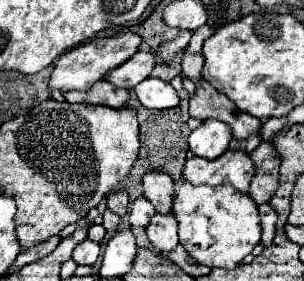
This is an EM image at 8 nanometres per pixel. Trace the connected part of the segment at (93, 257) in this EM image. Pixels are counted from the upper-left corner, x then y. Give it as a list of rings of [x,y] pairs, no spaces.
[[[85,239],[73,251],[73,261],[77,265],[93,265],[97,261],[97,257],[99,257],[99,245],[93,243],[93,241],[89,241],[89,239]]]

